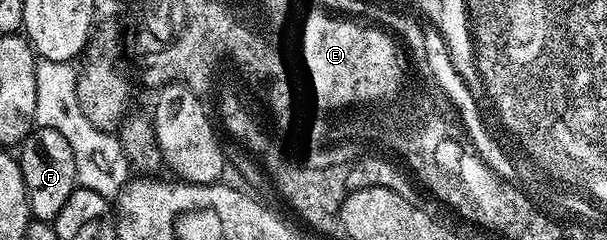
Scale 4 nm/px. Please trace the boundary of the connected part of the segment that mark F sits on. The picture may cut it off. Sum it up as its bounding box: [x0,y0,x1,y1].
[18,126,78,223]

